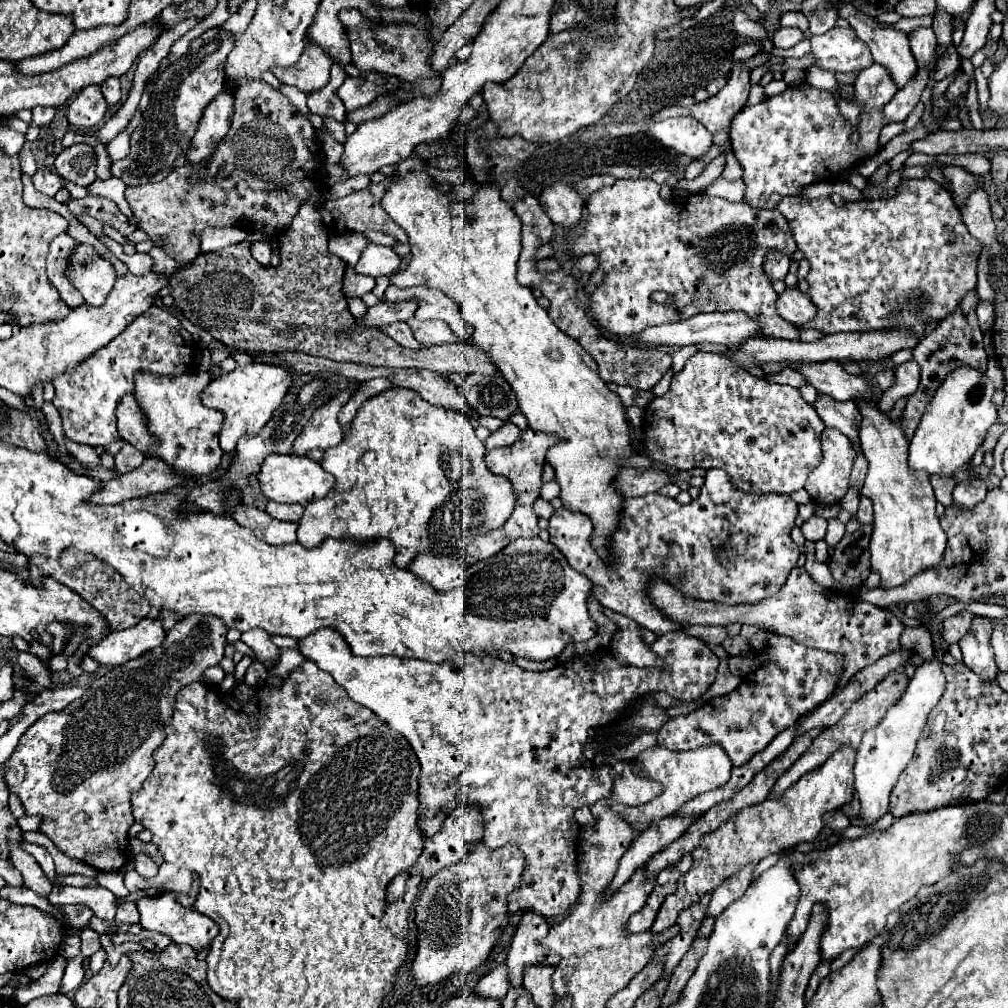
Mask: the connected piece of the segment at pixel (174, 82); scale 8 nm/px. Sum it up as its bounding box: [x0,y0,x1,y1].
[115,29,233,185]

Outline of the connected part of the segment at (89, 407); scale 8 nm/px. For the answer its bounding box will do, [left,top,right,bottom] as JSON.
[53,307,193,447]

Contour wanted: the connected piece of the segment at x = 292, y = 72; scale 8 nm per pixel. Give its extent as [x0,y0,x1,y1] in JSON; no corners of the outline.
[273,41,333,93]

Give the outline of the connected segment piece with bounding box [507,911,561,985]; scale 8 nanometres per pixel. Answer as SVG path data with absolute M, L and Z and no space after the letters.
M525 911L521 917L521 923L517 927L517 933L513 937L511 949L507 953L507 967L509 967L509 979L511 985L523 983L523 967L525 965L557 965L561 961L561 955L541 945L541 939L547 935L549 923L545 927L545 917L535 911Z

